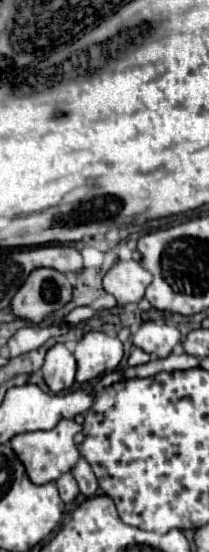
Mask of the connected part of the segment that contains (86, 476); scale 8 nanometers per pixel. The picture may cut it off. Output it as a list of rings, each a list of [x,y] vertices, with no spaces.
[[[81,458],[77,462],[77,466],[73,468],[73,476],[75,476],[75,480],[77,480],[79,488],[81,488],[81,494],[93,496],[97,492],[97,478],[95,478],[91,466],[85,462],[85,458]]]

